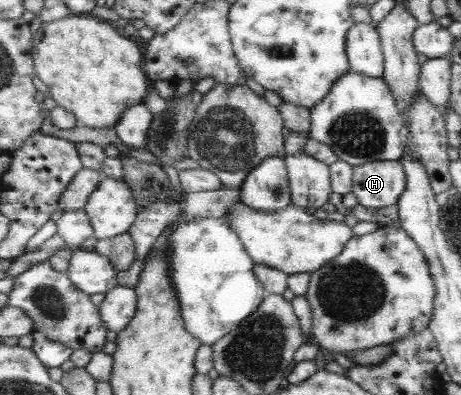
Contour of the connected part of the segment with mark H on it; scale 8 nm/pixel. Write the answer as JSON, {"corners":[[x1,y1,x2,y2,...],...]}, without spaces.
{"corners":[[375,160,353,167,352,192,358,203,367,208,381,208,398,204,399,195,405,190,406,174,398,160]]}

